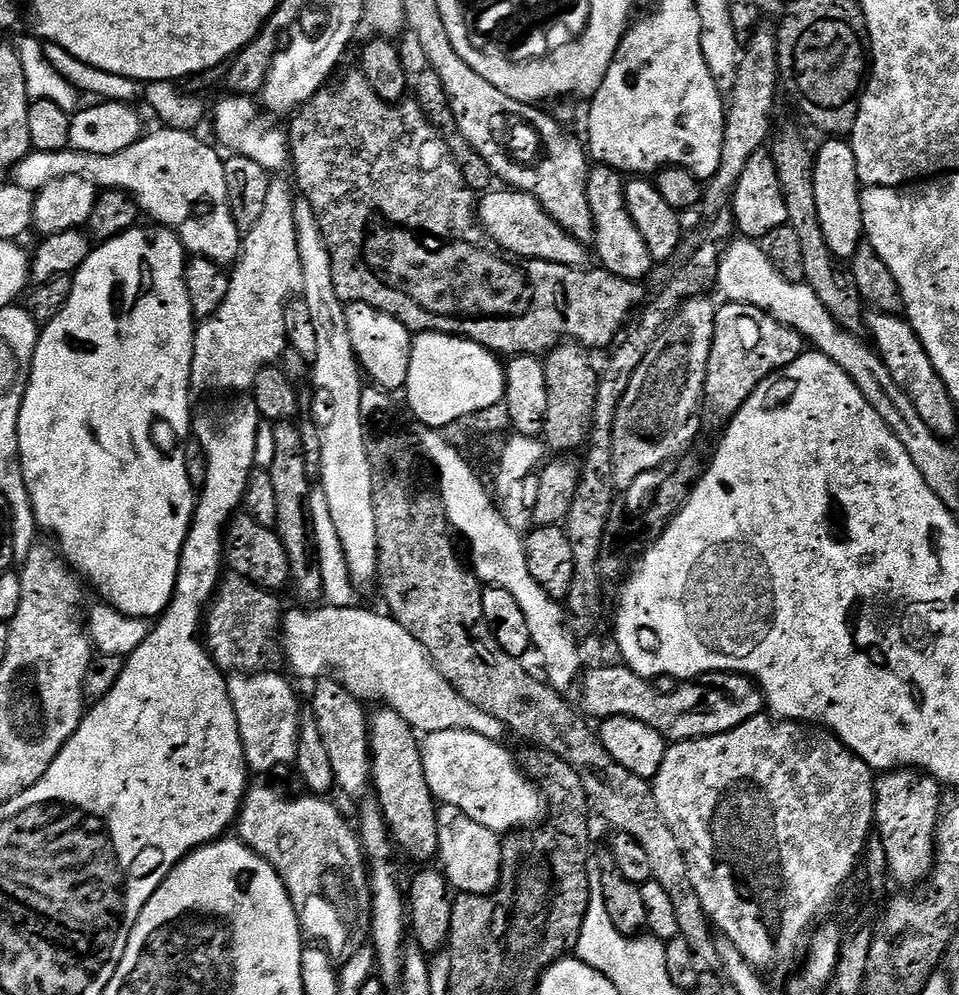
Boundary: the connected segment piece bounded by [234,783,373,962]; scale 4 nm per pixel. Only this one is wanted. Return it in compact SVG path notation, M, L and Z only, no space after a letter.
M253 783L248 791L244 794L244 802L240 806L240 815L235 821L235 831L238 833L238 839L241 844L245 844L247 848L253 848L268 865L274 869L280 876L280 881L284 883L288 896L292 900L292 905L297 916L300 917L300 926L305 937L313 936L315 943L323 948L325 952L336 962L345 962L357 954L358 950L362 950L370 940L372 935L372 891L370 889L370 872L366 867L366 857L363 847L360 843L360 837L350 825L344 821L344 816L331 804L331 799L321 798L311 794L304 794L301 800L287 800L284 796L279 796L272 788L267 788L264 784Z

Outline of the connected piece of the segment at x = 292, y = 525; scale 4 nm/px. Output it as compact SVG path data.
M282 420L272 424L274 432L274 460L268 469L274 482L274 495L278 498L278 518L275 529L280 533L280 540L286 546L286 554L292 571L291 587L304 600L319 601L323 597L323 580L320 563L314 547L312 521L309 520L308 498L310 477L306 468L302 434L299 427L291 420Z

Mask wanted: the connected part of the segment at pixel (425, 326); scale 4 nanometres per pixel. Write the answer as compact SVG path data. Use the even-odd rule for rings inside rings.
M355 71L350 73L337 86L336 92L330 93L329 96L321 95L319 98L309 100L303 108L295 113L294 119L296 121L289 128L286 128L286 135L290 145L290 160L293 165L296 163L296 178L300 182L301 190L304 191L301 192L303 199L307 200L308 205L314 210L316 221L324 235L324 241L328 247L330 262L332 263L334 290L338 294L338 298L344 301L345 305L365 304L382 314L392 316L398 322L402 322L402 326L406 326L408 331L413 334L419 334L421 332L445 332L448 336L462 336L466 340L478 342L481 346L487 348L488 351L497 353L504 358L511 358L521 354L547 354L563 340L575 342L588 350L593 350L592 348L604 348L607 344L612 343L612 345L615 345L618 337L625 331L624 323L627 322L628 315L636 307L639 309L645 303L643 288L645 285L634 280L618 278L614 274L604 271L599 266L592 266L593 268L571 268L565 264L551 264L548 260L525 260L519 256L513 256L511 252L507 252L505 248L498 246L498 242L494 242L488 237L488 233L485 232L484 227L479 222L477 193L473 192L470 186L466 186L466 182L462 178L462 170L460 169L457 157L454 155L454 152L452 156L447 142L440 137L443 136L441 129L437 128L435 124L430 123L424 111L420 109L419 102L415 98L405 98L399 104L388 104L382 98L378 98L378 94L374 94L374 86L370 86L370 82L364 77L363 71ZM452 238L458 240L460 244L466 242L470 246L478 246L478 248L484 250L484 254L488 254L496 262L502 262L504 264L504 322L500 322L500 316L486 316L486 310L484 308L476 308L476 310L470 310L468 308L468 318L466 318L466 308L464 308L462 322L456 322L460 318L460 316L456 316L456 310L454 312L444 312L444 322L440 322L440 312L424 312L408 296L404 296L402 292L394 290L394 282L412 282L412 278L422 278L422 282L424 282L424 278L436 278L436 280L440 280L438 274L444 274L444 272L452 270L450 268L450 262L446 262L446 258L444 258L444 254L448 254L448 252L444 252L444 248L440 248L442 244L448 244ZM412 268L428 268L430 272L418 274L418 272L412 272Z

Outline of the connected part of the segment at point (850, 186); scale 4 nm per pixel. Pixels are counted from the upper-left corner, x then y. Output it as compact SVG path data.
M828 138L823 142L825 144L820 149L817 147L814 152L814 198L818 198L818 222L821 223L826 246L837 260L848 262L865 239L860 201L862 185L856 173L856 159L851 143L844 138Z

